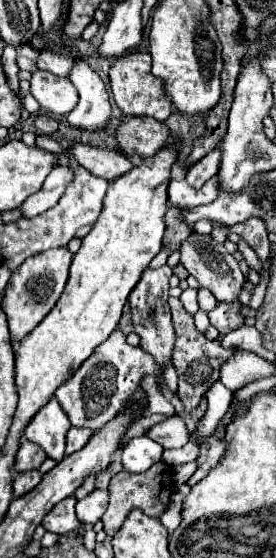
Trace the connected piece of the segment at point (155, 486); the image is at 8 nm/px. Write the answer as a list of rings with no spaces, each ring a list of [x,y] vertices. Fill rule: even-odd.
[[[156,462],[150,470],[142,472],[142,474],[132,474],[132,472],[118,472],[112,476],[110,480],[110,504],[106,514],[102,516],[104,522],[104,532],[108,534],[108,538],[114,538],[116,532],[120,530],[122,522],[126,520],[126,516],[140,508],[144,514],[150,514],[152,518],[160,520],[160,516],[168,510],[170,506],[170,496],[174,492],[174,484],[172,484],[172,476],[170,476],[170,466],[166,466],[164,462]]]

